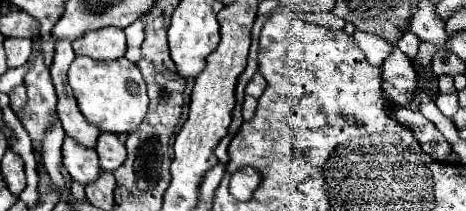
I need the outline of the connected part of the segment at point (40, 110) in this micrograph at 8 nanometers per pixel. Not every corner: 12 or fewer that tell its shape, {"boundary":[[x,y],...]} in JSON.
{"boundary":[[43,58],[27,70],[27,110],[17,114],[41,152],[57,106]]}

